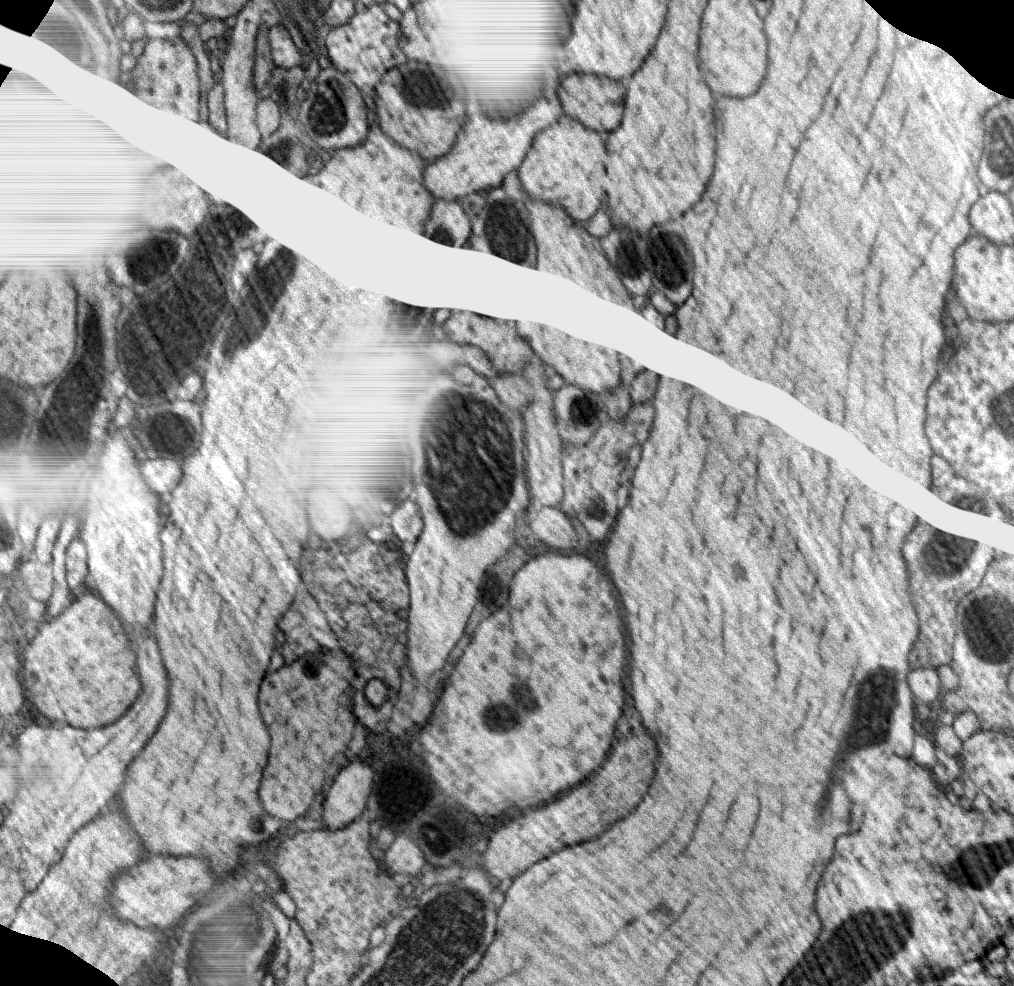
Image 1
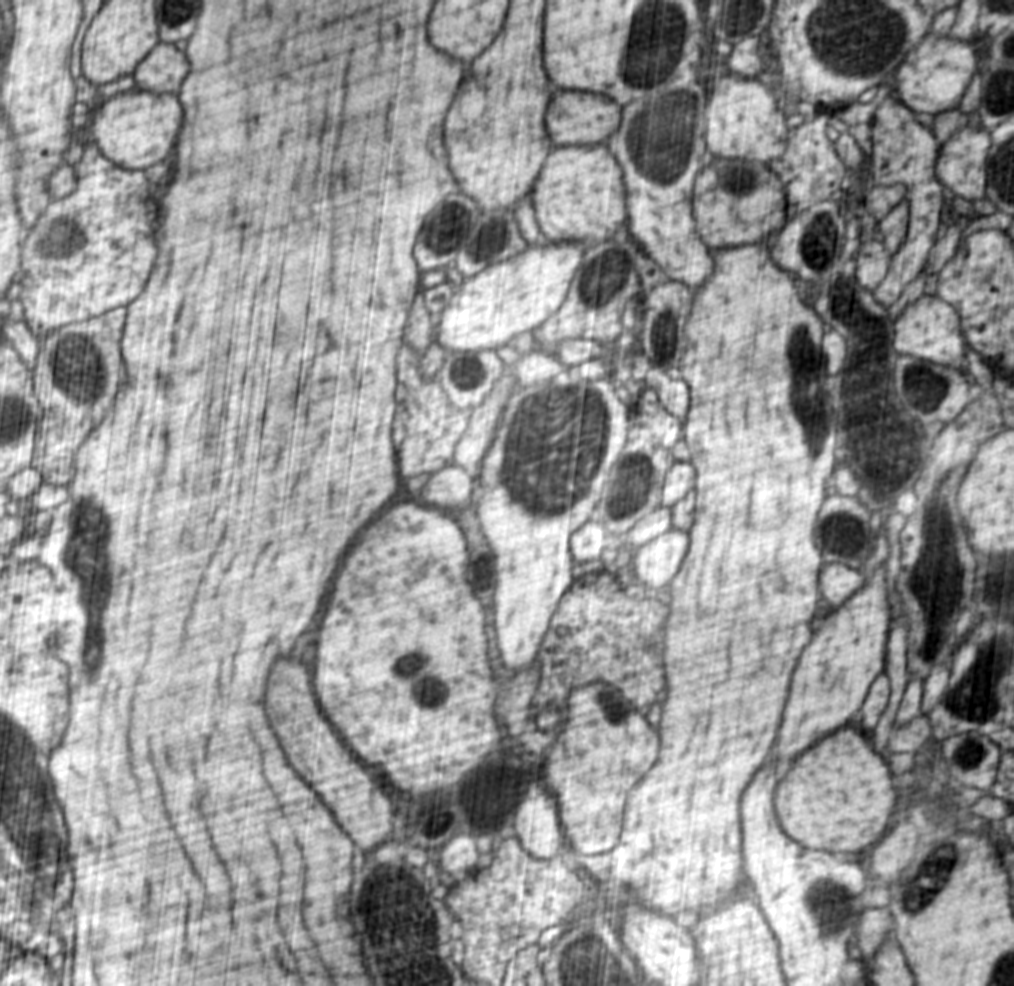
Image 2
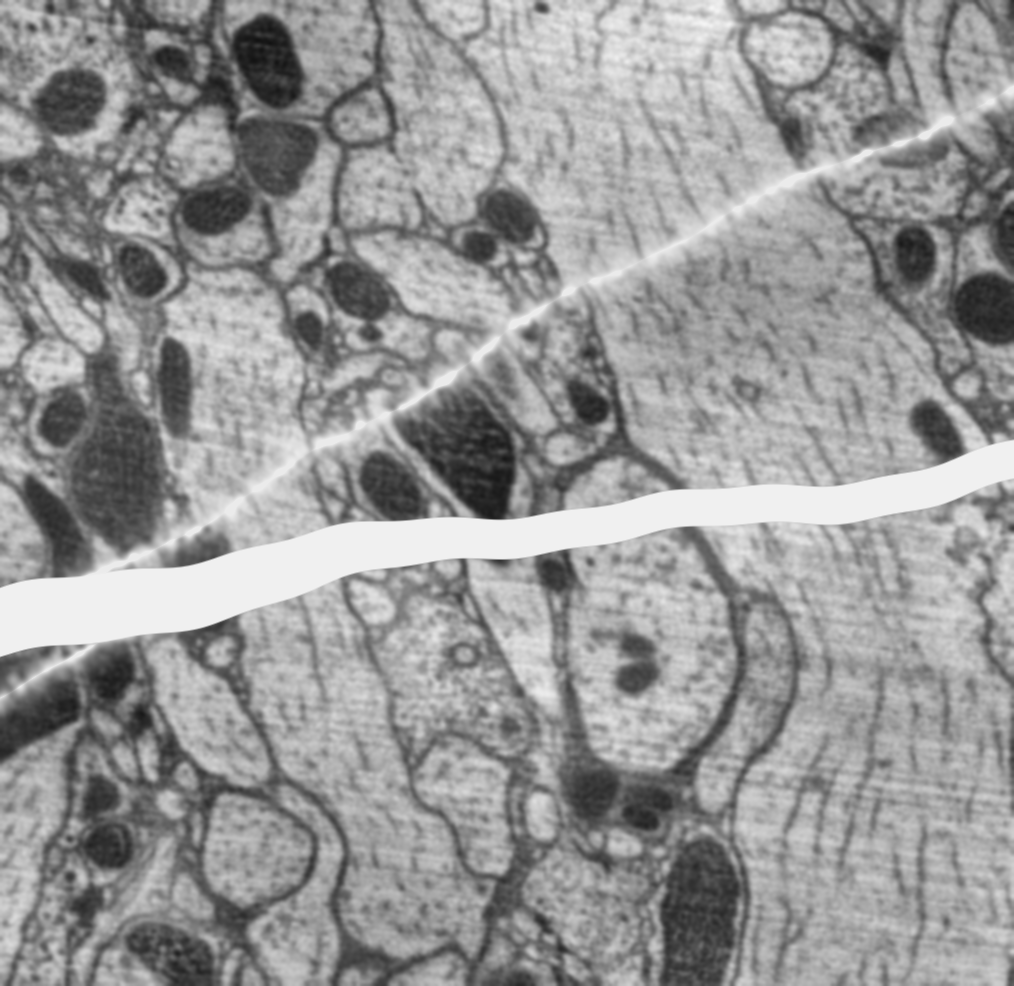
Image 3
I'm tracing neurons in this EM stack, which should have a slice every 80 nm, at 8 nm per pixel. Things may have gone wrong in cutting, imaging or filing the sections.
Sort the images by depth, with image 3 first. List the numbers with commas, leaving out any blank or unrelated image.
3, 1, 2

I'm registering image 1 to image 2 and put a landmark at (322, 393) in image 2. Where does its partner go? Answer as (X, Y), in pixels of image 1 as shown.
(707, 490)

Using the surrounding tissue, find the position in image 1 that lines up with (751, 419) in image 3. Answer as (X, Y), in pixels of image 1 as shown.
(726, 598)

